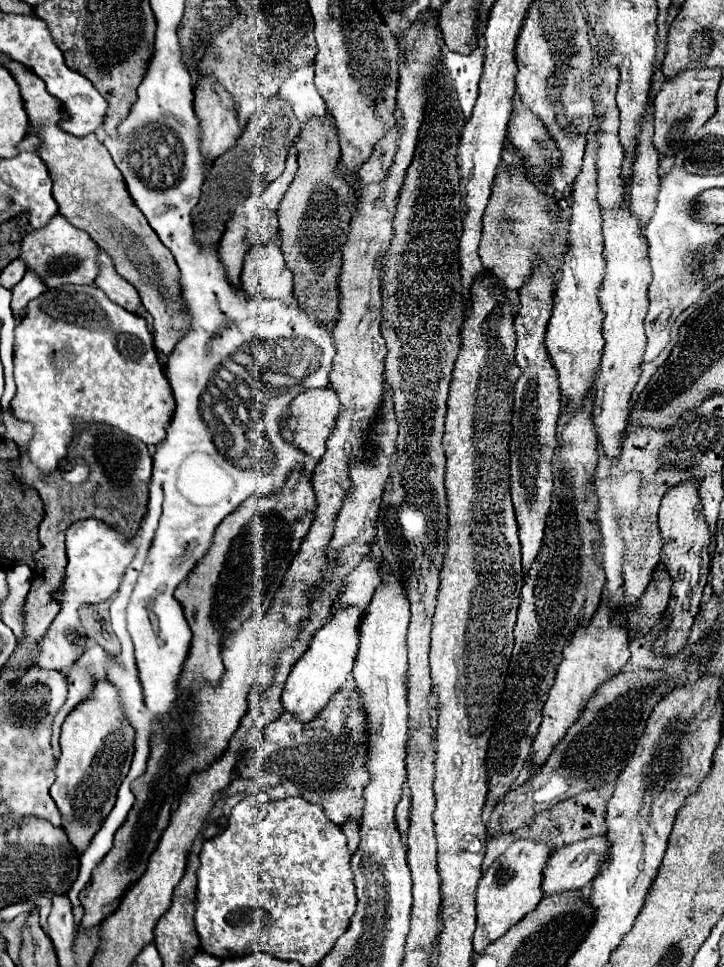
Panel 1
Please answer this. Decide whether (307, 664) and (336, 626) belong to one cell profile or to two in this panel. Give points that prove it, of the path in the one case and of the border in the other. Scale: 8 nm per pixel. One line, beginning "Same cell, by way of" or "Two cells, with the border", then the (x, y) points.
Same cell, by way of (326, 646)

